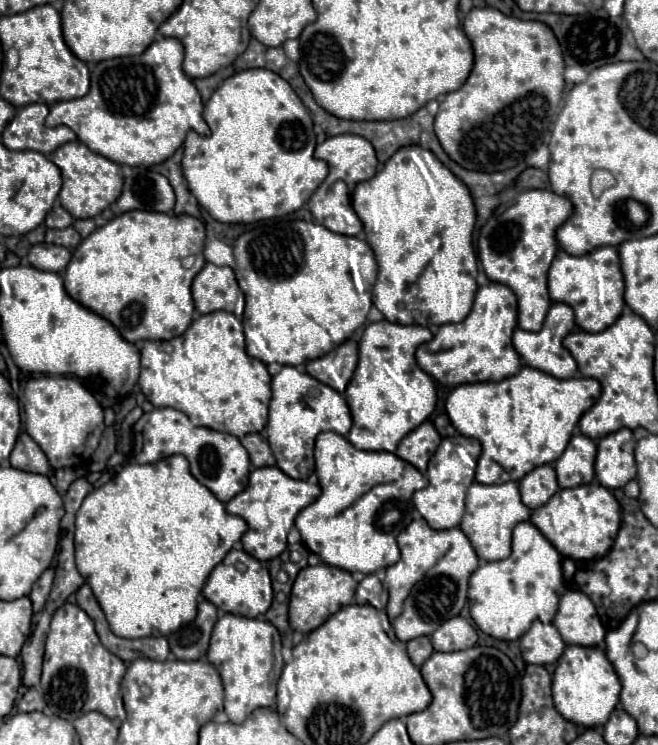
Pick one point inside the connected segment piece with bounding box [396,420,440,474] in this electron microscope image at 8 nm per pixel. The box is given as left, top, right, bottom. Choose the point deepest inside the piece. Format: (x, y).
(417, 447)

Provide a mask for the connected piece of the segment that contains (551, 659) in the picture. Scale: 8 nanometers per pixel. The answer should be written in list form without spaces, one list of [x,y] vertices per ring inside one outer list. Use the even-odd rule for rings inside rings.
[[[536,620],[520,638],[520,652],[526,664],[554,664],[560,658],[564,646],[566,644],[554,624],[542,624],[540,620]]]

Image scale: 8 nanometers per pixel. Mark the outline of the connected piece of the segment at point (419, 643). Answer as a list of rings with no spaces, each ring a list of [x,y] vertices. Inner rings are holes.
[[[420,636],[420,638],[414,638],[408,642],[408,656],[414,662],[414,666],[418,666],[418,668],[422,666],[422,662],[426,662],[426,658],[432,652],[434,652],[434,648],[432,648],[428,636]]]

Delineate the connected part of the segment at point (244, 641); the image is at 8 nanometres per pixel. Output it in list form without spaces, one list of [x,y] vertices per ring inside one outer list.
[[[224,614],[218,618],[210,648],[208,662],[218,670],[224,684],[224,710],[232,724],[242,724],[252,710],[268,708],[276,698],[276,683],[284,666],[282,642],[278,630],[268,620],[244,618]]]

